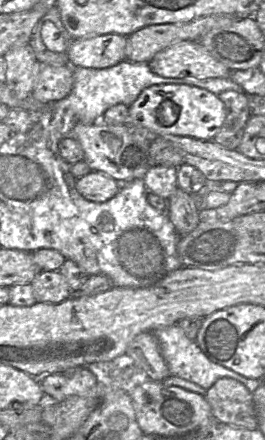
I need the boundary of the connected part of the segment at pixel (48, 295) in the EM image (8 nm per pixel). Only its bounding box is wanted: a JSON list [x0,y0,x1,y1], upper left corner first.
[31,271,74,303]

